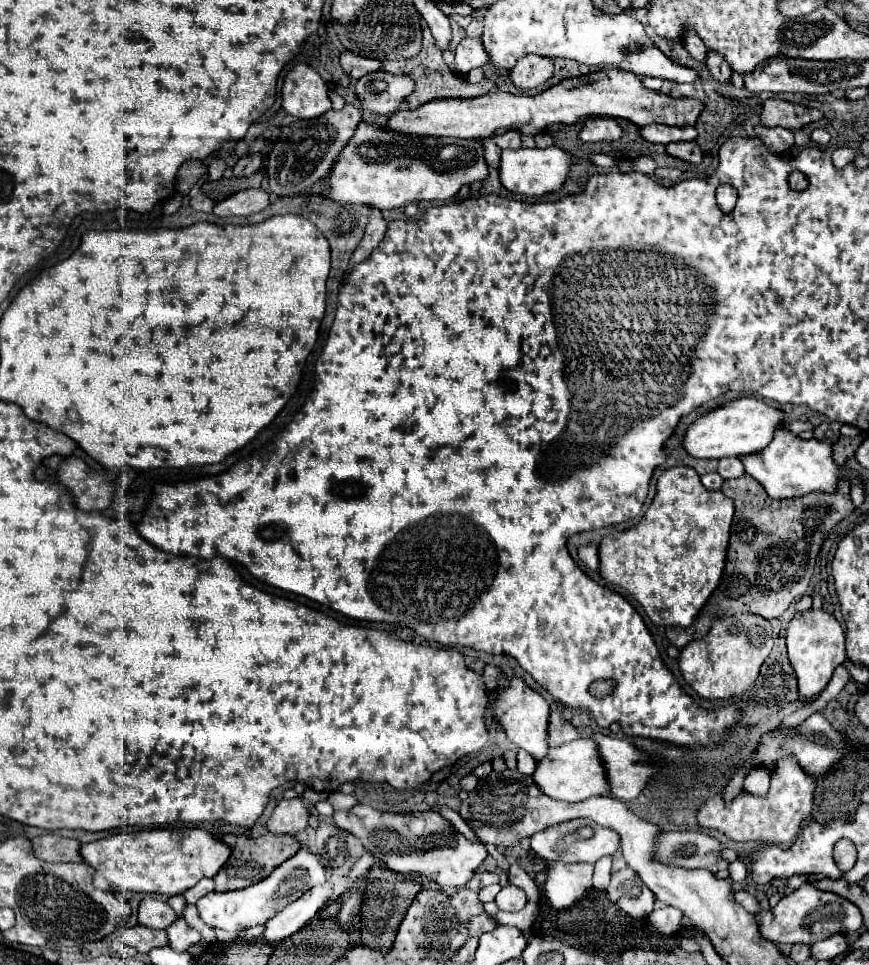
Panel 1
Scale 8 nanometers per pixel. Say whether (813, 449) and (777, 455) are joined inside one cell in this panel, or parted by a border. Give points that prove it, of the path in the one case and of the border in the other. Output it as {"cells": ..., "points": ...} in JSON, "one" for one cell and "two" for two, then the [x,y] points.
{"cells":"one","points":[[777,457]]}

